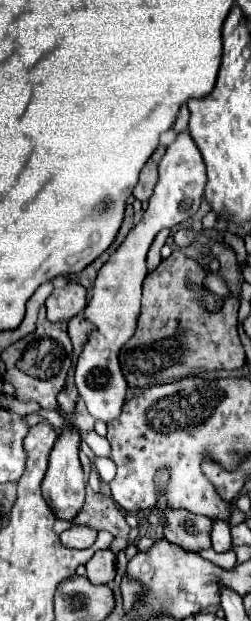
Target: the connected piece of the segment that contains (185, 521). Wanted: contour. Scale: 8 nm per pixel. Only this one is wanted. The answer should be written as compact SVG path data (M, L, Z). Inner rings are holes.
M165 508L165 538L189 552L211 548L211 526L213 520L207 516Z

